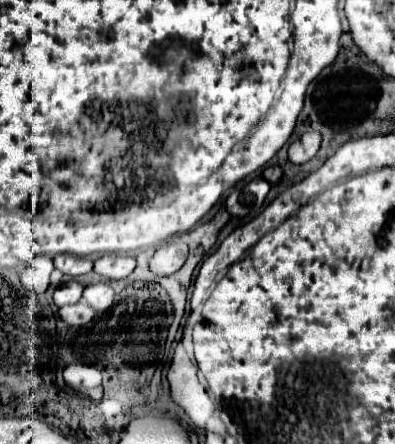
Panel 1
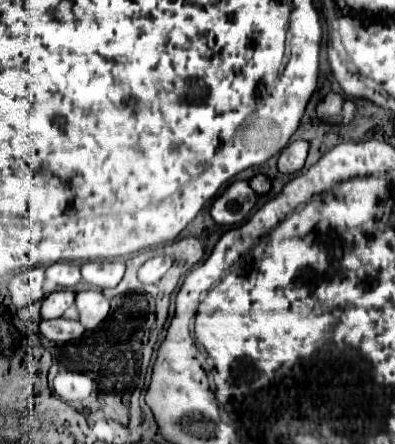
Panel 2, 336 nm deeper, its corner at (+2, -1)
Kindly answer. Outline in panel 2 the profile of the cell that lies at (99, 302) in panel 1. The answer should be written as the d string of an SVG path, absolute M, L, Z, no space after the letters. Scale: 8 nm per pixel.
M99 289L79 291L75 305L79 309L79 321L85 329L95 329L109 313L109 301Z

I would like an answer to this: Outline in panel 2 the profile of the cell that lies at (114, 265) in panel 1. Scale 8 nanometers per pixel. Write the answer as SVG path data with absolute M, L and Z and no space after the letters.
M89 261L81 265L83 281L99 289L117 287L119 281L123 279L123 273L125 273L123 261Z

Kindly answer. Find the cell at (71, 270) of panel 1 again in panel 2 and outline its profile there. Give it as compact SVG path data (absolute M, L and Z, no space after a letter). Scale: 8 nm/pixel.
M55 263L55 265L49 265L45 269L45 279L49 283L59 285L59 287L73 289L75 285L81 283L79 265L75 265L75 263Z

